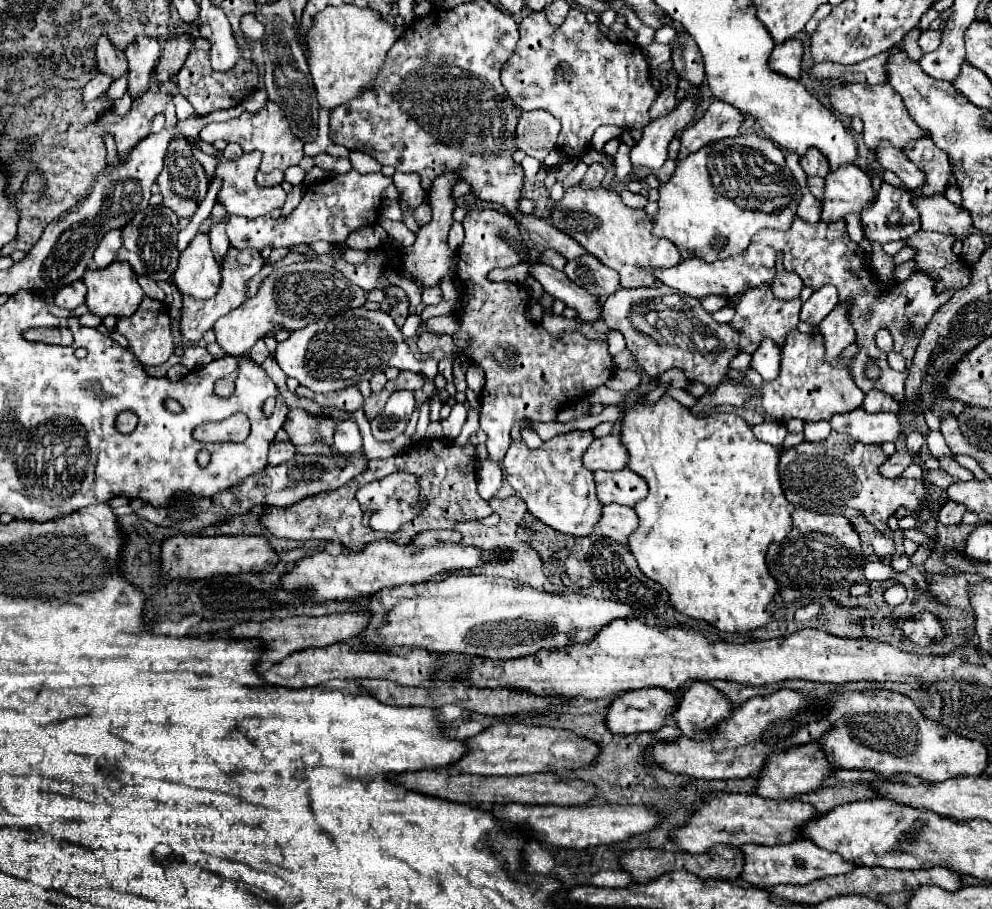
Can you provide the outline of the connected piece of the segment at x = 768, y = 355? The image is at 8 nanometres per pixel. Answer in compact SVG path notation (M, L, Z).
M765 339L765 343L761 343L761 347L751 355L751 367L765 381L773 381L779 375L779 365L781 365L779 347L777 343L769 343L769 339Z

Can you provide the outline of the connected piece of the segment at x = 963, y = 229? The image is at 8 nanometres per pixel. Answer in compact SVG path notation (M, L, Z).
M943 195L919 199L915 205L921 215L921 227L925 231L937 231L953 237L967 237L975 233L969 211L947 201Z

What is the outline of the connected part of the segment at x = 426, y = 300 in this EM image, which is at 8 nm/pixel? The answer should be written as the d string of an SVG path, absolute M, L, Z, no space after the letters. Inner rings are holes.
M425 287L423 289L423 305L435 305L439 301L443 301L439 287Z

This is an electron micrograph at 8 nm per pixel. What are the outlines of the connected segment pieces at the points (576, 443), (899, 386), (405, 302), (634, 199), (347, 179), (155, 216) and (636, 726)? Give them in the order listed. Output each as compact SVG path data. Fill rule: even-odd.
M569 431L555 435L539 449L529 449L523 441L519 441L511 443L503 459L509 485L525 499L531 515L561 533L589 535L597 519L601 519L601 503L595 495L593 473L581 463L581 455L591 441L591 431Z
M795 219L793 227L787 229L787 231L777 231L777 229L763 229L763 231L759 231L759 233L753 237L751 245L743 251L743 255L733 255L733 257L723 259L723 261L717 261L717 263L705 263L703 259L691 257L691 259L681 261L677 267L653 271L653 277L655 277L659 283L663 283L663 285L667 285L667 287L671 287L671 289L677 289L677 291L683 293L683 295L697 297L697 299L699 299L699 297L705 297L705 295L735 297L735 295L743 293L745 287L759 287L759 285L763 285L763 283L773 283L773 279L775 279L775 265L777 265L777 253L783 253L783 267L785 267L785 271L797 273L797 275L803 279L803 285L807 285L807 287L811 287L813 291L817 291L819 287L831 283L831 285L835 285L837 291L839 291L839 301L853 299L853 305L851 305L851 309L849 309L849 317L851 317L851 323L855 325L857 343L859 343L859 347L861 347L859 353L857 353L857 357L855 357L853 363L851 363L853 379L855 379L857 387L859 387L863 393L867 393L867 391L871 391L871 389L879 389L879 391L885 391L885 393L893 395L899 403L903 403L903 401L905 401L905 379L907 379L907 375L909 375L911 359L913 359L913 355L915 355L919 337L921 337L925 325L931 321L933 313L935 313L945 301L949 301L949 297L953 295L953 291L945 291L945 293L941 293L941 295L935 295L935 291L933 291L933 289L935 289L933 279L929 279L929 277L923 275L923 273L921 273L921 275L915 273L915 275L911 275L907 281L903 281L903 283L893 283L891 287L889 287L889 285L883 285L883 283L877 279L877 275L875 275L871 269L867 269L865 253L861 251L861 247L859 247L857 243L853 243L853 241L849 239L843 221L837 221L837 223L823 223L823 221L819 221L819 223L813 223L813 225L811 225L811 223L805 223L805 221L801 221L801 219ZM907 323L913 327L913 329L911 329L911 335L903 335L903 329L905 329ZM879 329L887 329L887 331L891 333L891 337L893 337L893 351L895 351L895 353L901 353L901 355L905 357L905 361L907 361L905 371L893 371L893 369L889 367L889 363L887 363L887 353L883 353L883 351L875 345L875 335L877 335ZM867 359L875 359L875 361L877 361L877 367L881 369L881 375L879 375L875 381L867 379L865 373L863 373L863 369L865 369L865 365L867 365Z
M391 287L387 293L387 299L381 303L381 311L389 313L397 327L403 327L407 315L409 315L409 299L401 287Z
M621 191L619 193L621 195L621 199L623 199L623 203L627 205L627 207L631 207L631 209L643 209L645 205L647 205L647 199L643 197L643 195L639 195L639 193L631 193L631 191Z
M349 171L345 175L335 175L329 179L323 179L319 183L309 185L309 191L303 195L303 201L299 203L297 209L293 209L293 213L283 221L283 219L271 219L271 215L263 215L257 219L245 219L245 217L229 217L227 221L227 235L229 241L235 247L241 249L263 249L265 245L271 247L291 247L291 245L299 245L299 243L311 243L311 241L329 241L329 243L345 243L347 235L359 227L365 225L373 225L377 221L377 207L381 205L381 193L383 189L387 189L393 183L391 177L385 177L383 173L367 173L361 175L357 171Z
M165 205L147 207L141 215L135 215L123 227L123 247L117 253L119 261L131 263L137 275L147 275L153 281L167 281L173 277L179 265L179 249L177 249L177 235L179 235L179 217L173 215Z
M637 689L619 695L607 713L607 727L613 733L629 735L641 731L659 731L681 701L681 689Z

